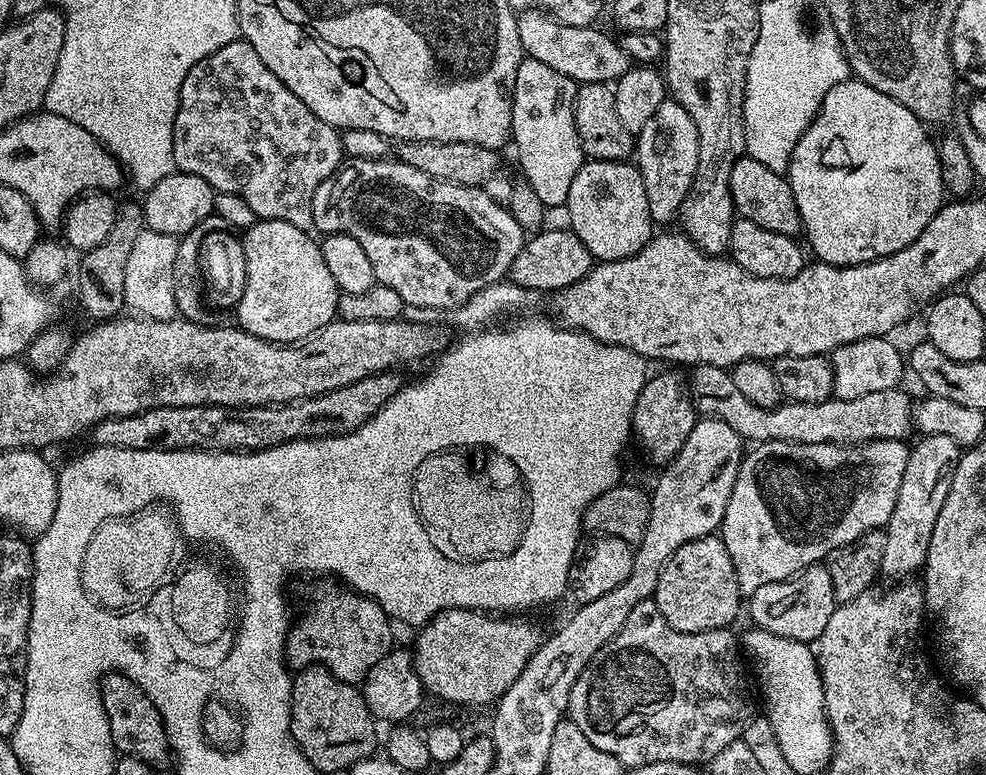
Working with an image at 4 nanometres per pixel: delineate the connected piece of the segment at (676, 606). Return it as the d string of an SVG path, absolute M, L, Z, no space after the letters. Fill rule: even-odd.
M719 535L694 538L694 542L678 546L678 550L674 550L674 554L662 566L662 574L658 574L654 599L658 610L662 610L662 618L666 618L666 622L679 632L705 632L732 626L736 615L739 612L741 615L742 612L742 593L738 586L738 578L734 574L734 562L730 562L730 550L726 550Z

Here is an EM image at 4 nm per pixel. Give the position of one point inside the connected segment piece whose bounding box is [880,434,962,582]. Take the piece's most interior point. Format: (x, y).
(931, 462)

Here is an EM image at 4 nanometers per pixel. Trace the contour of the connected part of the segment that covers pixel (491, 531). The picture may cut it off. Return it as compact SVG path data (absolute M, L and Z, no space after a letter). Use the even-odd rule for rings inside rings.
M438 450L436 454L426 454L426 458L418 462L418 468L418 480L410 480L414 498L410 506L424 532L424 539L436 544L436 554L440 556L440 561L458 565L495 563L495 560L510 558L519 552L524 545L524 535L532 528L530 509L534 498L530 487L526 486L526 474L520 476L522 472L514 472L514 468L506 460L498 458L492 452L468 454L458 458L456 454L444 454L444 450Z

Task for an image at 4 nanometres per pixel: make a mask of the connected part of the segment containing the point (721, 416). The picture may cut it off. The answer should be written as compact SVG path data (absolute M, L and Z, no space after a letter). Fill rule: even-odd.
M698 364L691 369L691 372L692 377L687 377L686 387L689 396L692 398L692 405L696 407L697 413L704 418L726 422L726 426L730 426L730 430L734 430L740 436L741 440L751 442L753 445L774 442L775 440L785 440L791 444L865 444L871 440L904 440L905 438L908 438L908 435L913 435L914 432L914 400L911 400L911 398L904 393L904 390L901 390L900 388L878 390L878 394L865 394L863 398L850 398L849 400L838 400L833 398L831 400L823 400L817 404L814 402L781 402L774 408L760 408L758 405L750 402L750 400L746 398L746 394L741 394L738 390L738 386L734 386L734 378L729 369L710 366L709 364Z

